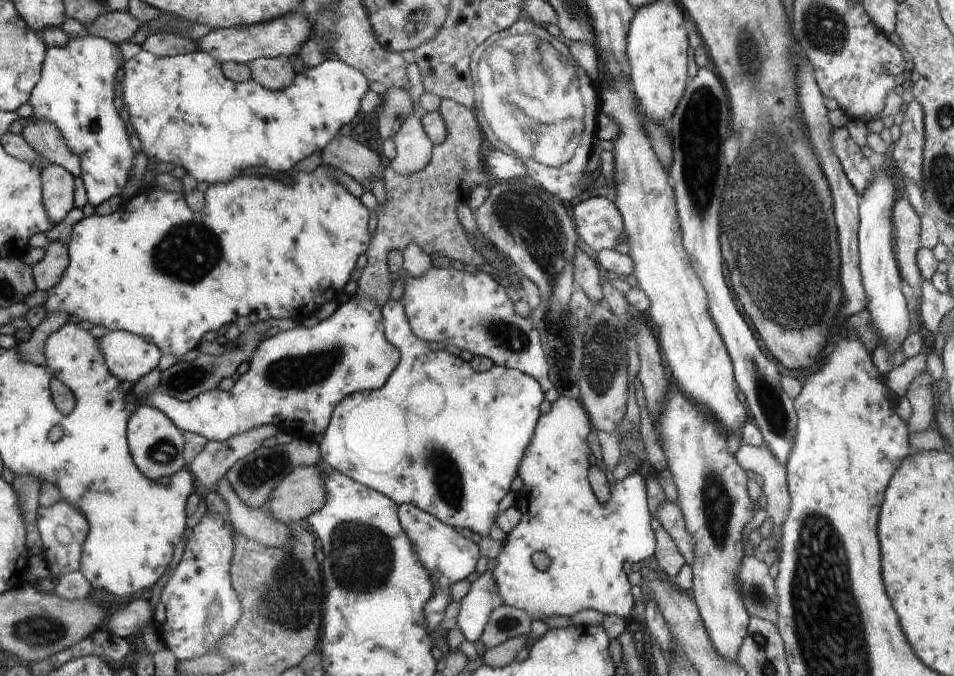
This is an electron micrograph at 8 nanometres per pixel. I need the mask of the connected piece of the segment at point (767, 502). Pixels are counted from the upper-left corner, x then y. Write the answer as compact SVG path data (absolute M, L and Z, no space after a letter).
M744 442L734 454L734 462L736 466L741 466L742 470L746 472L752 470L764 480L761 488L762 504L766 509L766 516L773 523L772 534L778 542L777 552L775 552L776 561L769 568L770 576L775 579L779 572L778 553L782 546L782 522L791 505L786 480L787 468L774 458L774 454L770 454L768 446L764 443L753 447Z

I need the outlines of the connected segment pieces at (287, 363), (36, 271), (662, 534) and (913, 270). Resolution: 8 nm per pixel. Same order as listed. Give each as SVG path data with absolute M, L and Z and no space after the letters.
M352 296L349 301L344 304L340 304L338 308L334 311L334 313L324 321L320 321L316 326L312 328L298 326L298 328L294 328L287 331L280 331L276 335L265 338L252 354L252 358L250 358L250 362L247 367L245 367L241 371L241 377L236 382L229 391L222 391L219 387L203 392L198 396L190 399L189 401L181 401L177 398L172 398L169 394L164 394L164 392L160 392L160 390L152 390L148 396L146 396L146 402L144 404L154 406L154 408L158 408L158 410L162 411L162 414L166 414L166 416L183 431L190 431L192 433L199 434L203 436L208 441L224 441L232 438L233 436L238 436L238 434L244 434L244 432L248 432L248 430L252 430L254 428L258 428L260 426L266 426L268 424L272 424L277 426L279 430L286 430L286 432L296 433L299 432L301 436L304 438L313 439L317 434L324 434L326 428L328 428L333 409L335 406L338 406L338 403L349 394L358 391L371 391L378 390L382 388L386 381L388 380L388 376L396 370L396 366L398 366L398 362L400 362L400 354L392 343L389 343L386 338L384 338L384 317L382 311L376 304L374 304L374 300L368 300L368 298L358 298L358 296Z
M49 242L44 258L31 266L34 282L40 290L50 290L62 280L69 265L69 252L61 242Z
M652 519L650 528L654 530L656 548L653 558L657 560L660 569L665 571L670 578L674 578L686 564L684 557L680 554L678 547L666 529L656 520Z
M908 199L896 200L892 208L893 243L899 271L908 286L912 288L914 300L922 296L922 275L916 262L917 250L921 247L921 220Z

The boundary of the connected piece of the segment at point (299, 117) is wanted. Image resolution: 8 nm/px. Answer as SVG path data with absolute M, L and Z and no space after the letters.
M141 50L136 56L129 60L124 60L121 68L124 71L124 76L121 81L123 106L129 114L130 121L141 142L142 152L144 152L149 161L158 163L166 162L166 164L170 162L174 164L174 166L184 168L198 184L206 182L208 186L214 186L214 184L218 184L218 182L230 182L230 178L234 178L240 170L248 168L248 166L270 166L270 168L274 168L276 172L280 172L280 170L290 170L290 168L294 168L294 165L298 164L300 160L308 158L308 156L311 156L316 151L323 151L324 148L336 138L336 135L340 134L341 131L350 130L356 123L358 112L360 111L360 102L369 89L364 74L356 70L356 68L344 64L340 59L325 60L318 66L307 68L305 74L300 73L295 76L290 86L287 86L284 90L277 91L264 88L264 86L254 82L252 79L242 83L228 80L222 72L221 62L214 60L210 54L200 51L160 58L159 56L152 56L150 52Z

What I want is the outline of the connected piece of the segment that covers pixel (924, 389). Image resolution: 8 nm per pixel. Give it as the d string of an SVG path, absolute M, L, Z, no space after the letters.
M918 376L906 390L906 398L912 406L912 415L907 420L910 432L926 432L934 426L935 402L932 390L935 384L927 376Z

